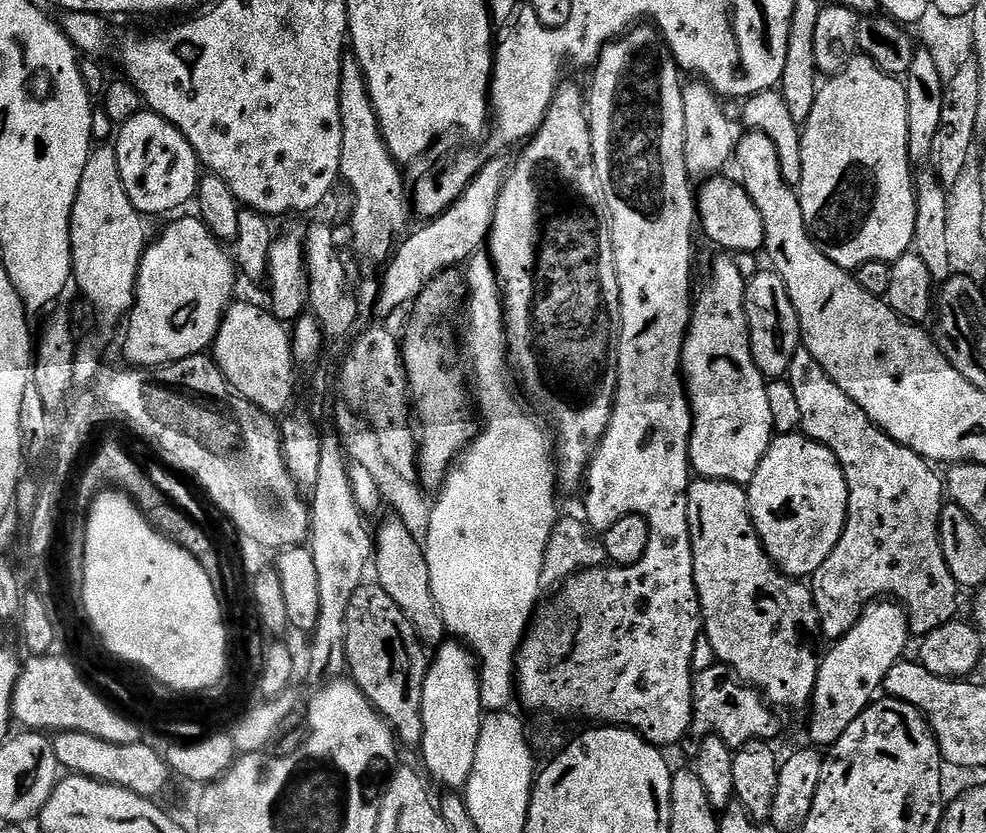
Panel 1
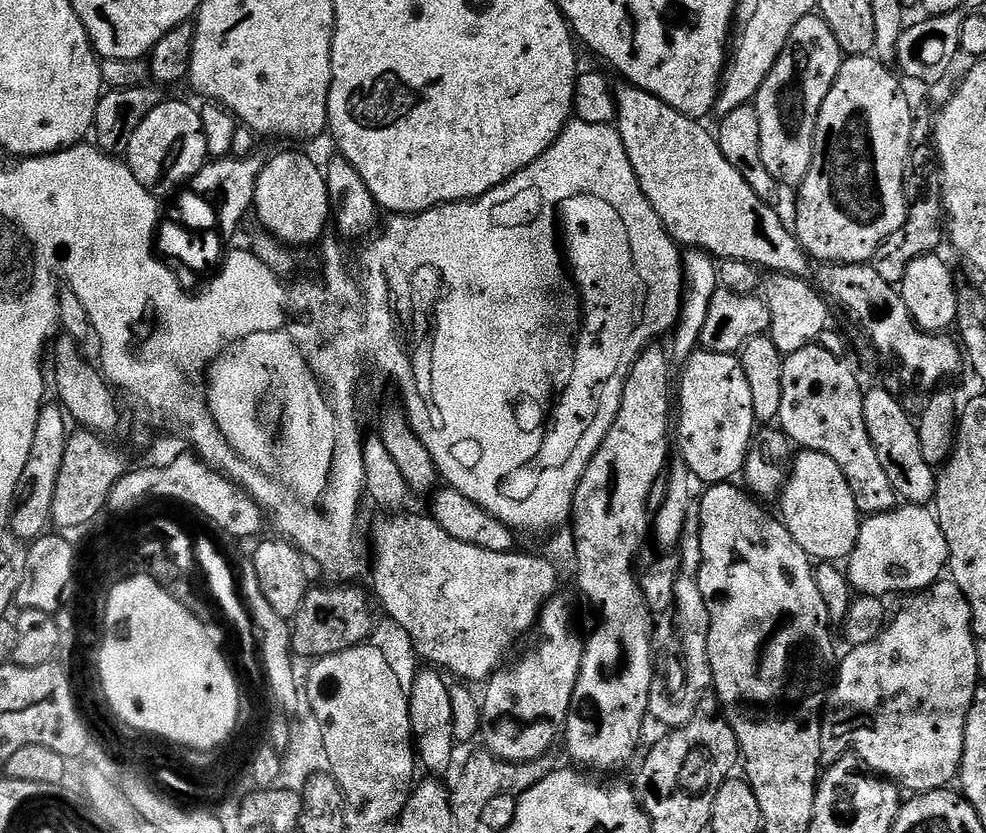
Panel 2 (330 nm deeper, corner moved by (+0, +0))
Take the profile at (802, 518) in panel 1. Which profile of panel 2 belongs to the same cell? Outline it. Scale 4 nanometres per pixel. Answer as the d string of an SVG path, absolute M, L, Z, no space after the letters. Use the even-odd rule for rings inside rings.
M803 450L797 451L795 456L778 496L779 515L790 530L794 542L798 542L798 546L802 546L802 550L813 561L847 561L858 542L862 523L862 514L858 510L854 494L842 470L838 470L838 462L834 462L834 458Z

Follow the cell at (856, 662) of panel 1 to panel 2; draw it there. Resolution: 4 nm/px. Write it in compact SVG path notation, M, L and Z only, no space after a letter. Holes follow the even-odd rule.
M904 504L890 512L869 515L861 523L858 542L846 561L846 575L851 587L860 596L877 598L896 596L899 592L922 592L937 583L947 568L948 550L943 530L935 511L922 504Z

